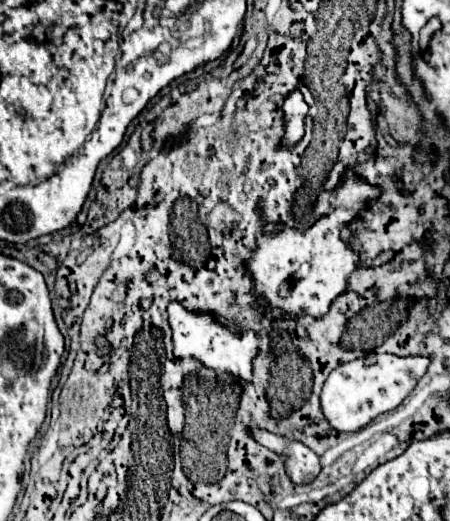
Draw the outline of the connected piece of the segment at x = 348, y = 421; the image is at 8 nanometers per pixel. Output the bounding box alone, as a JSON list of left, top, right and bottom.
[322,352,430,431]

